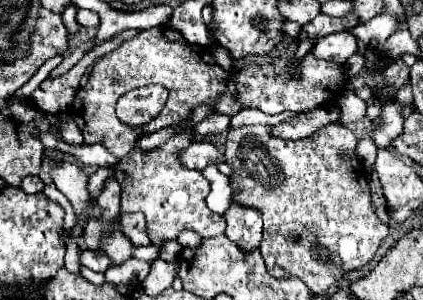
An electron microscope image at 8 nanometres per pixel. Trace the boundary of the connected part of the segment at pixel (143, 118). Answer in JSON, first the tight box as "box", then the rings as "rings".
{"box":[116,84,166,126],"rings":[[[158,84],[130,90],[118,100],[116,116],[126,126],[144,126],[160,114],[162,106],[166,104],[166,98],[166,88]]]}

